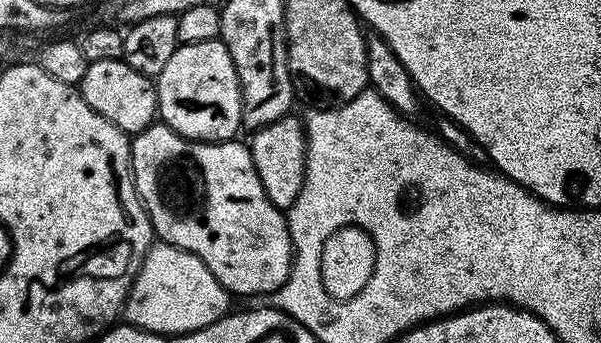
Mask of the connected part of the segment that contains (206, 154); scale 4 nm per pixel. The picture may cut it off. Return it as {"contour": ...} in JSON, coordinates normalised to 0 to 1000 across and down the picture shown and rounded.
{"contour":[[[253,362],[231,391],[218,402],[218,499],[225,516],[225,545],[231,563],[231,580],[238,589],[238,609],[245,615],[251,644],[251,668],[256,691],[266,706],[278,706],[283,717],[298,717],[304,729],[321,735],[361,805],[361,816],[386,860],[396,857],[451,857],[456,860],[478,825],[478,808],[484,799],[484,755],[488,732],[484,723],[484,679],[478,662],[478,638],[473,615],[461,603],[441,571],[441,548],[424,499],[424,481],[418,464],[416,434],[404,426],[398,408],[381,414],[321,414],[316,402],[304,402],[291,379],[281,376],[270,362]]]}

